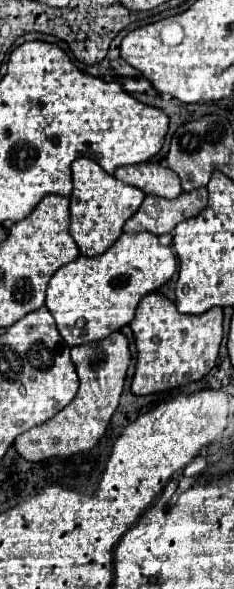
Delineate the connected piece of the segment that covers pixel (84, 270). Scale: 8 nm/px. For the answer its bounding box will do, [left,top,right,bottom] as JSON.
[46,232,176,346]

